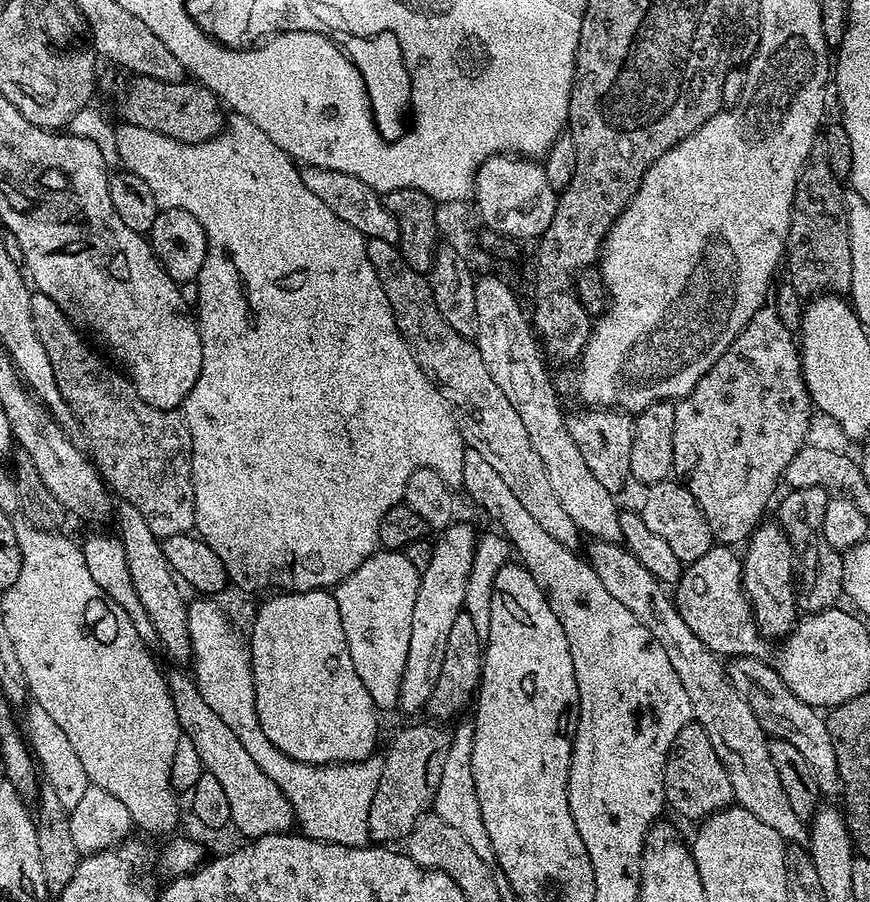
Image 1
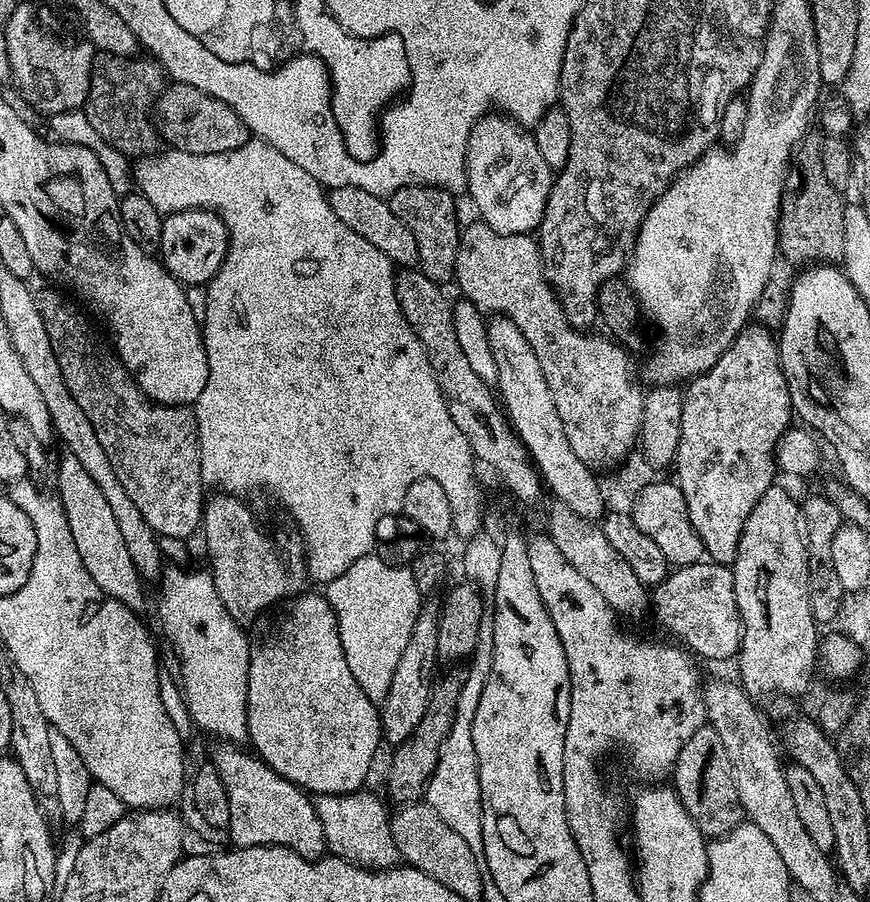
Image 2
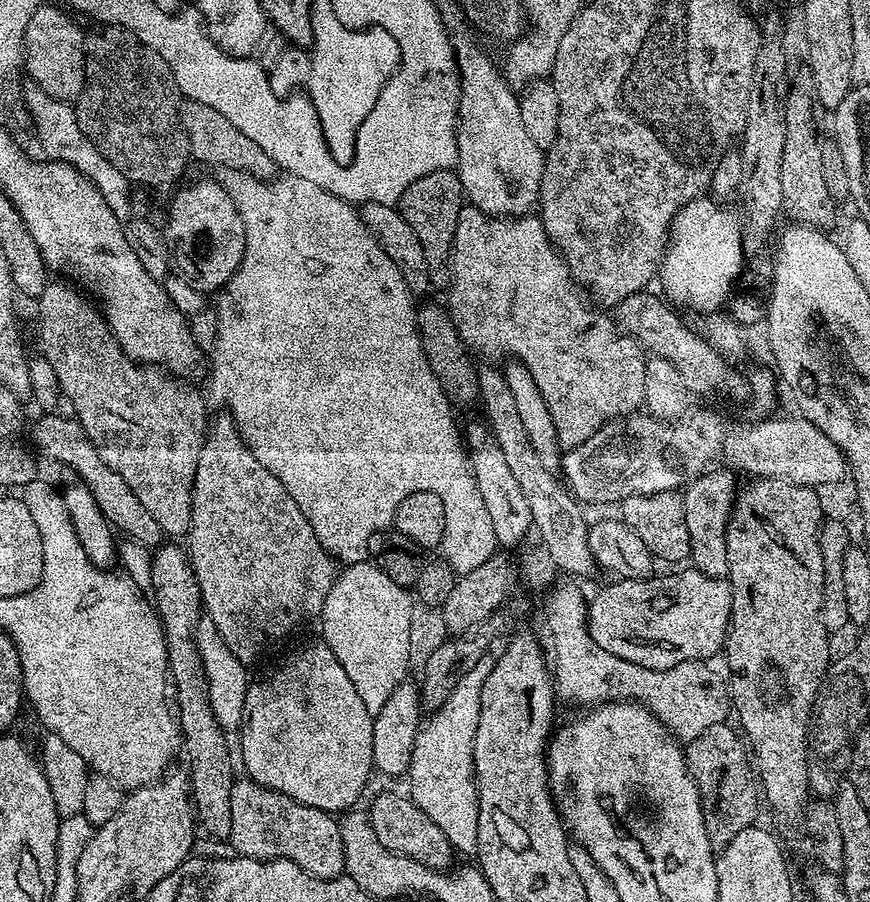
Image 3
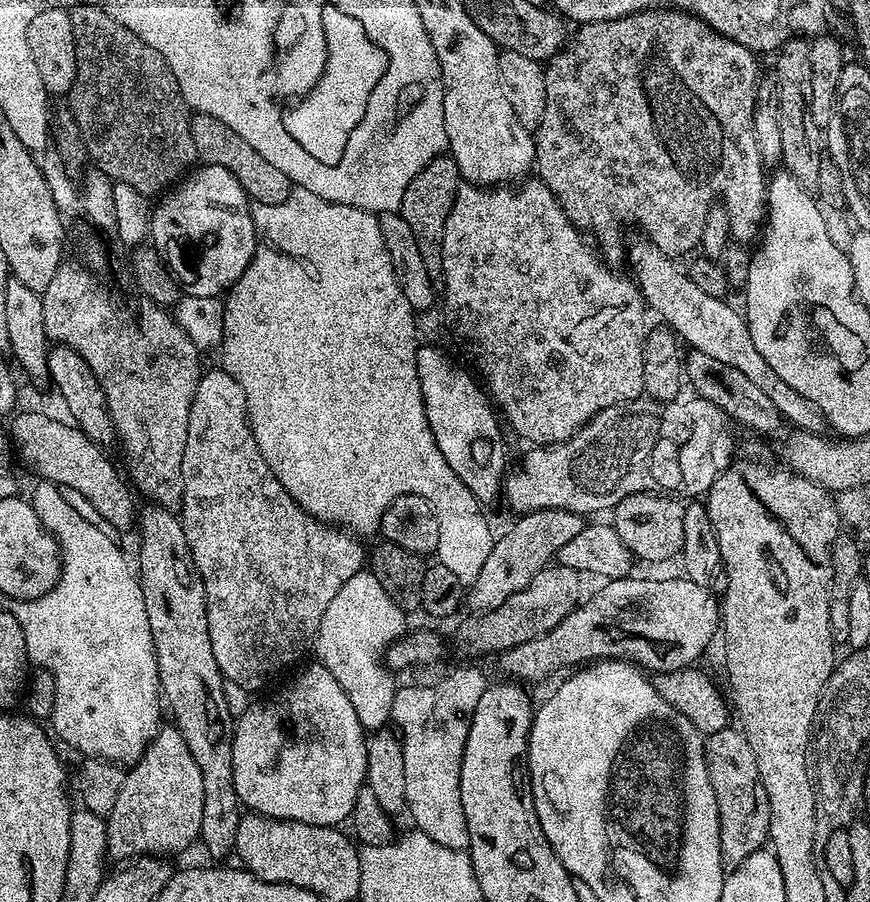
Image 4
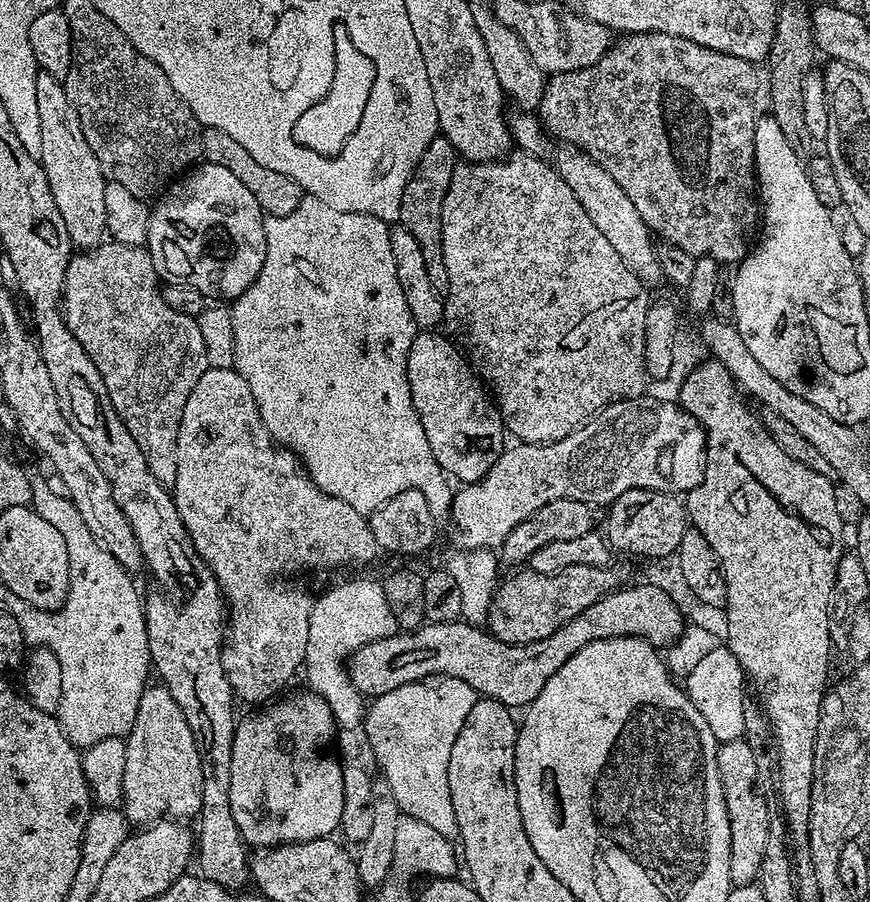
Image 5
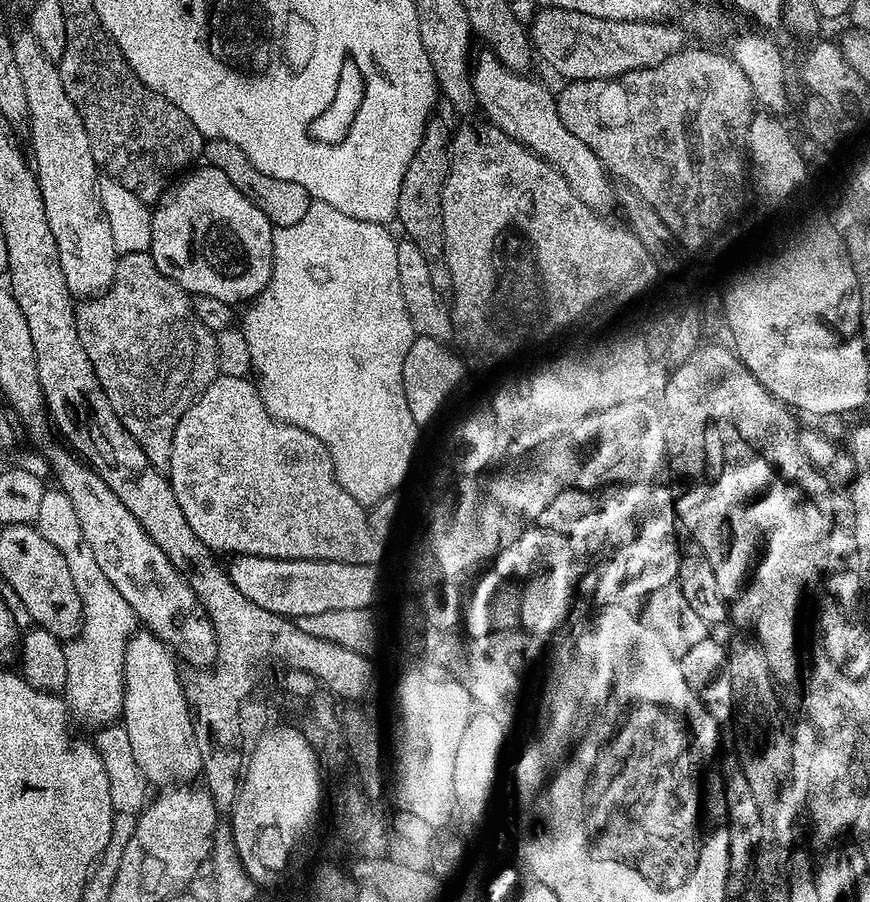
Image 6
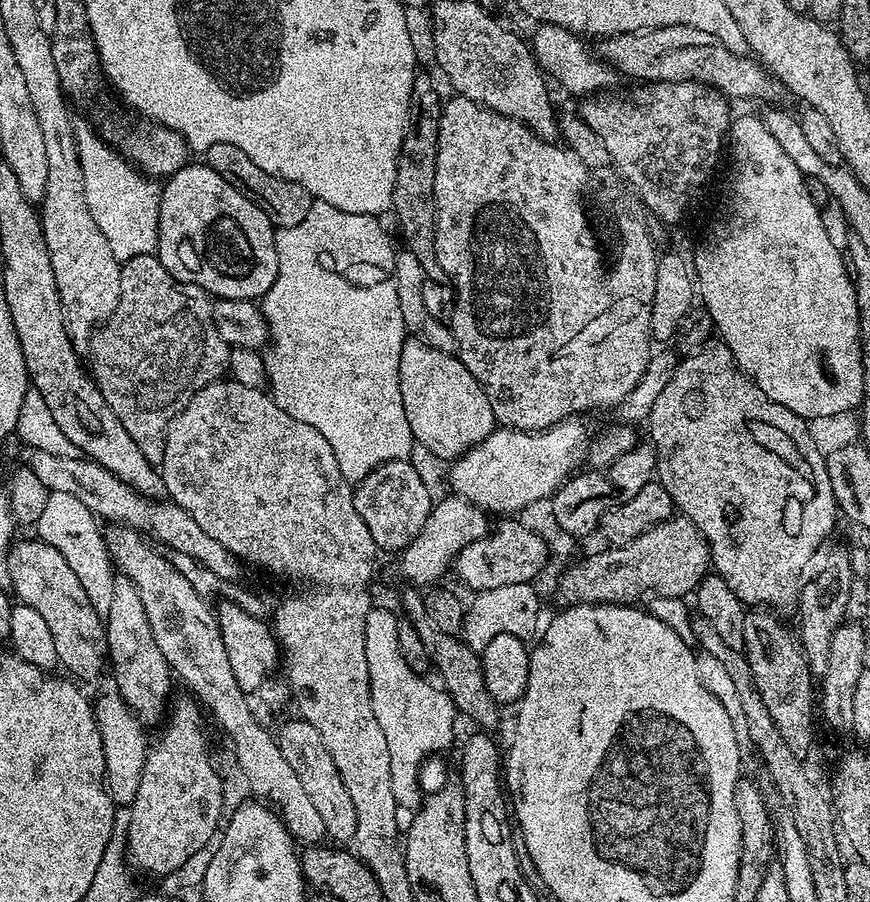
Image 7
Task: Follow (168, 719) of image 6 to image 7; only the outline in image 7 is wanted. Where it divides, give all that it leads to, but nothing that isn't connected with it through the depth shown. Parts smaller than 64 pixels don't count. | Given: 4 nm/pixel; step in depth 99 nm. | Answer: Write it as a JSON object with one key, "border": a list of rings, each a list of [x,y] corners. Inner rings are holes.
{"border":[[[117,575],[114,579],[110,610],[106,613],[106,635],[110,672],[112,668],[112,676],[116,679],[115,691],[120,693],[140,721],[151,726],[160,715],[165,715],[169,707],[168,695],[172,692],[174,673],[166,658],[162,658],[158,642],[154,642],[154,633],[150,631],[150,621],[146,618],[142,598],[139,597],[134,582],[122,575]]]}

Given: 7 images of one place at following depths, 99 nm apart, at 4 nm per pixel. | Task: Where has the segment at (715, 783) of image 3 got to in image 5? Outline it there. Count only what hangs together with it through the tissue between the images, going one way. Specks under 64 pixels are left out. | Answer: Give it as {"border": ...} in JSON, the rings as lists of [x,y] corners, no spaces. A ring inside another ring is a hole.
{"border":[[[747,739],[726,741],[716,750],[718,774],[722,778],[722,790],[726,798],[726,810],[730,818],[730,878],[733,885],[751,884],[760,875],[760,867],[766,854],[766,842],[770,842],[770,805],[760,789],[760,764],[758,753],[748,745]]]}

